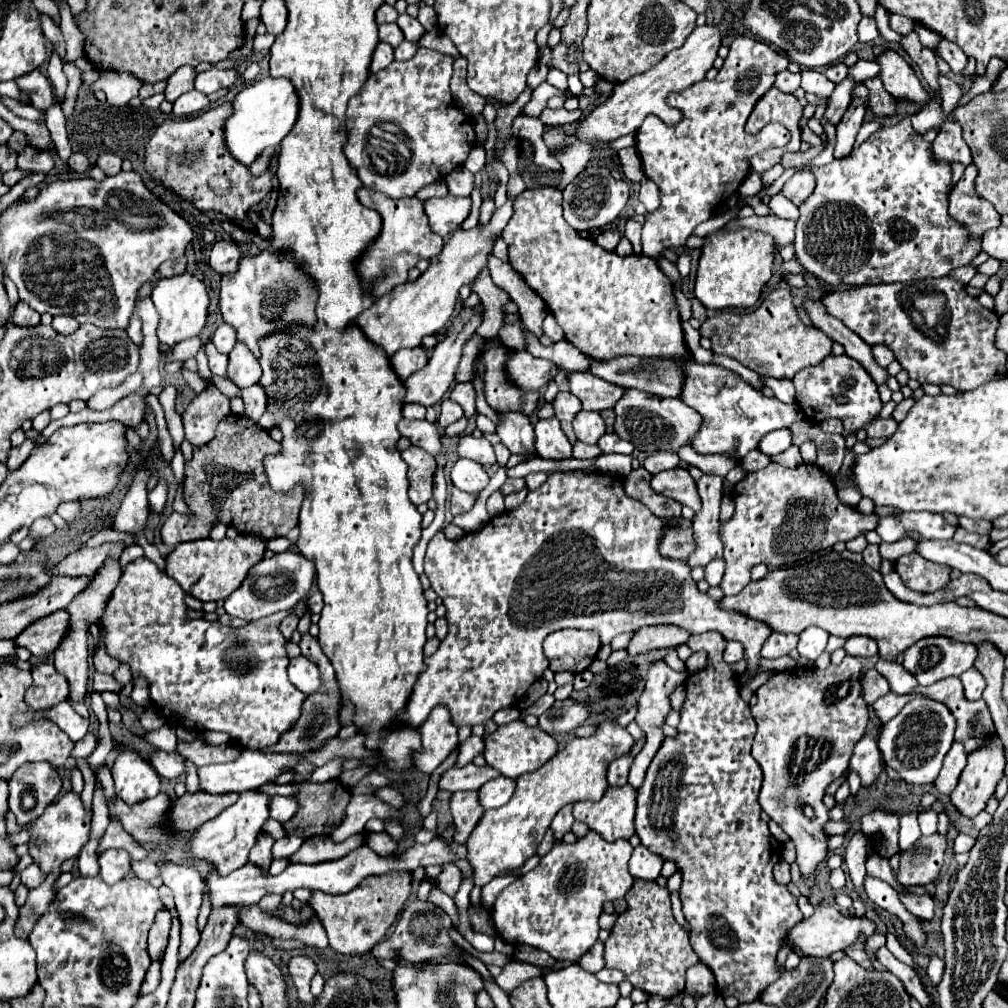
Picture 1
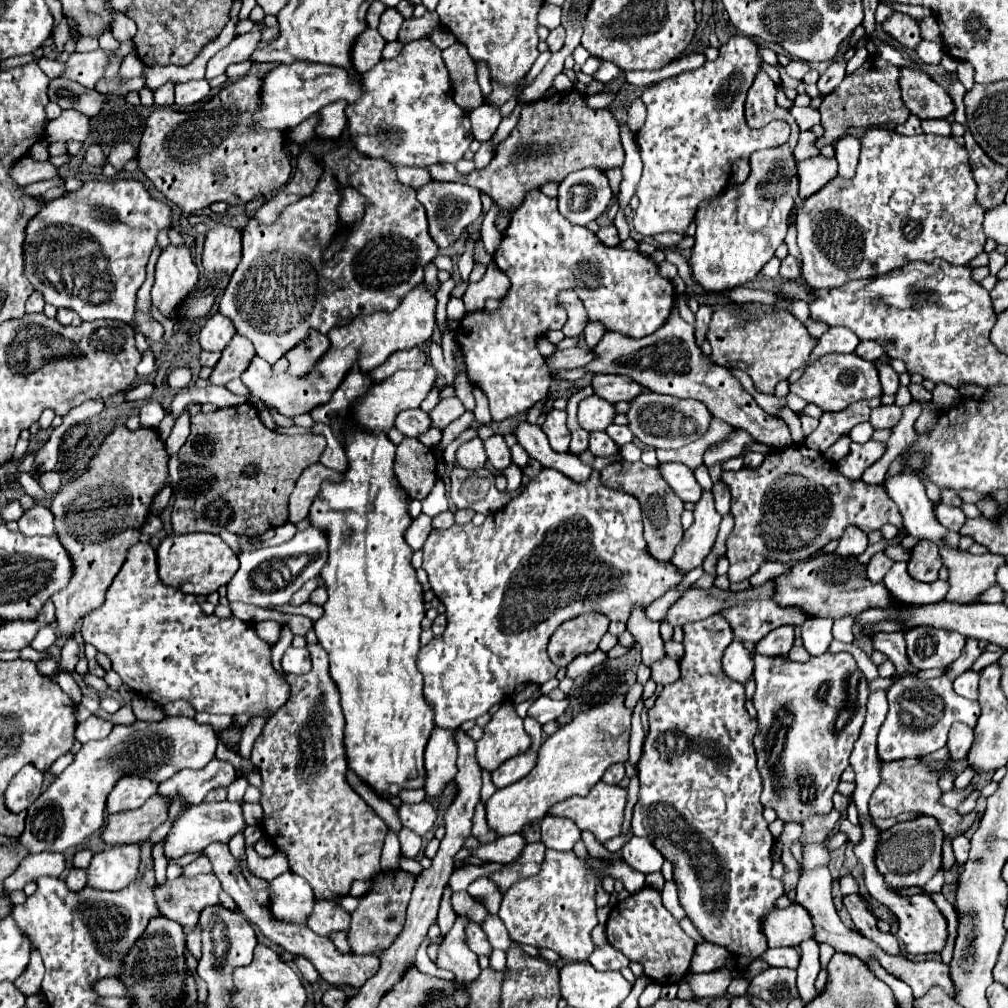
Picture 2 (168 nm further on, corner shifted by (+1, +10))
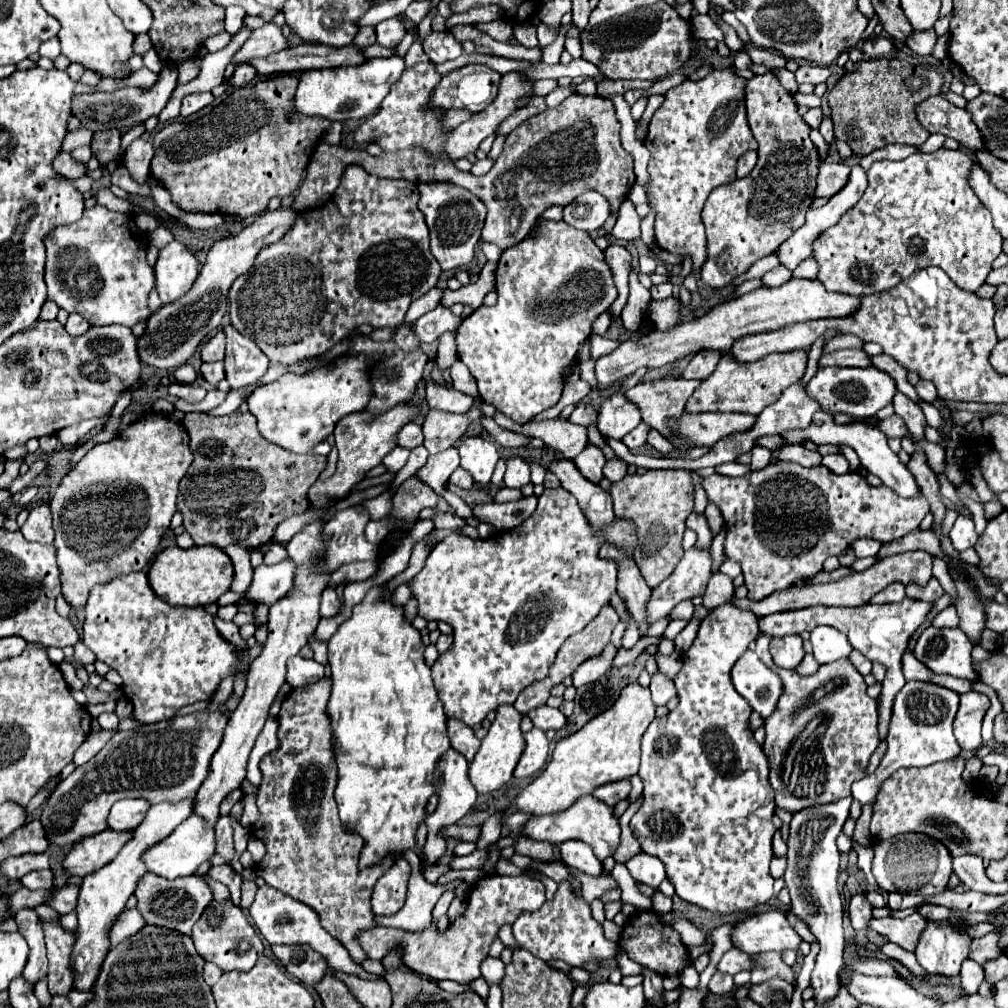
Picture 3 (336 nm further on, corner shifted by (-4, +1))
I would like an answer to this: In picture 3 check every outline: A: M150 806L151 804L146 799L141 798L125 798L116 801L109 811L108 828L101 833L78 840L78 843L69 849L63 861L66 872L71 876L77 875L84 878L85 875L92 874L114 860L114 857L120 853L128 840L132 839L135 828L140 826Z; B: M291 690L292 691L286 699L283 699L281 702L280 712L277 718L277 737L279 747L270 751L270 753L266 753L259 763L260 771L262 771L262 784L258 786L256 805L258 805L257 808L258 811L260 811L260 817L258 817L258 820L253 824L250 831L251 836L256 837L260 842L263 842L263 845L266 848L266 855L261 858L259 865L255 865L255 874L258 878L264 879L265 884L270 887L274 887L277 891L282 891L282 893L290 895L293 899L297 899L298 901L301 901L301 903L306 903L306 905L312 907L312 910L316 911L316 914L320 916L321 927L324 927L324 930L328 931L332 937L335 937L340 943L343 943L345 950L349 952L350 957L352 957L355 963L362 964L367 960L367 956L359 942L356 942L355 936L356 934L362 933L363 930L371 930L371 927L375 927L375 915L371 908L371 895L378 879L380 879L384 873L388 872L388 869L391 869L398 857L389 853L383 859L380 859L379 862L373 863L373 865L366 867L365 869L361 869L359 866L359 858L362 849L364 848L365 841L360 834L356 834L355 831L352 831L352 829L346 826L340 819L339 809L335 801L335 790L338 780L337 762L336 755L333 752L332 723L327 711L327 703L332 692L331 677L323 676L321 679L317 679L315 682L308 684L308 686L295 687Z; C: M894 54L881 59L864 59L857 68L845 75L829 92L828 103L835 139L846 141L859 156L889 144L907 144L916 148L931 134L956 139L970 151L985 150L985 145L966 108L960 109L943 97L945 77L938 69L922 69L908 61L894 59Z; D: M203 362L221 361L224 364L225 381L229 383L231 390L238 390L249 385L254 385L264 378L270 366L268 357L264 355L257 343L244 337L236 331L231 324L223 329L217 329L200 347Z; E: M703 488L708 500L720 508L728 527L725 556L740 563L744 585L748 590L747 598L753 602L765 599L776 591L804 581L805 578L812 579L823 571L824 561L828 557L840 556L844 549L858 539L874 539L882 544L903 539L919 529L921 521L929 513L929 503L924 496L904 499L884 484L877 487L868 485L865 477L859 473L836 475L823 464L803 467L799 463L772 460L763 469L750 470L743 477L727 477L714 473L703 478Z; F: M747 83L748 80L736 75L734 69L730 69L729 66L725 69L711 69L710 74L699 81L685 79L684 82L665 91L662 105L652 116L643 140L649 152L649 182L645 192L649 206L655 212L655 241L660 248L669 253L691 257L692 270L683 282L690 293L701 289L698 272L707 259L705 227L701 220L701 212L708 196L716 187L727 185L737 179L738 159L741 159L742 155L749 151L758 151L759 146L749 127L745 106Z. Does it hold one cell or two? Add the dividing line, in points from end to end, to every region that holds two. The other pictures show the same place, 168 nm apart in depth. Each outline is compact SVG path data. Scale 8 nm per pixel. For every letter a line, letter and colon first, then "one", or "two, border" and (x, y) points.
A: two, border (108, 828), (114, 830), (134, 829)
B: one
C: two, border (941, 94), (927, 96), (914, 109), (916, 119), (931, 133)
D: two, border (223, 329), (225, 338), (223, 361)
E: one
F: one

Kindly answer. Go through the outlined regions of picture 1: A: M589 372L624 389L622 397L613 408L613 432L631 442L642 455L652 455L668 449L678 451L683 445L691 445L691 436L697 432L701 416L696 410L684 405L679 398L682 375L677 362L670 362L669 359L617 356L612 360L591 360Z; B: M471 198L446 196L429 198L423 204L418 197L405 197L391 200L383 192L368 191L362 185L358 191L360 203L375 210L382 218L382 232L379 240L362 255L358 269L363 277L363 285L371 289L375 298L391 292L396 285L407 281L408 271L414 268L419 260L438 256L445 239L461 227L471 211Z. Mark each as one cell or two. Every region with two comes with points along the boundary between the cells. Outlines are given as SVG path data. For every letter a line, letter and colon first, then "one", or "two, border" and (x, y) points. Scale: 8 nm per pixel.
A: two, border (624, 389), (626, 387), (634, 387), (653, 395), (678, 398)
B: two, border (424, 204), (424, 212), (429, 226), (444, 239)

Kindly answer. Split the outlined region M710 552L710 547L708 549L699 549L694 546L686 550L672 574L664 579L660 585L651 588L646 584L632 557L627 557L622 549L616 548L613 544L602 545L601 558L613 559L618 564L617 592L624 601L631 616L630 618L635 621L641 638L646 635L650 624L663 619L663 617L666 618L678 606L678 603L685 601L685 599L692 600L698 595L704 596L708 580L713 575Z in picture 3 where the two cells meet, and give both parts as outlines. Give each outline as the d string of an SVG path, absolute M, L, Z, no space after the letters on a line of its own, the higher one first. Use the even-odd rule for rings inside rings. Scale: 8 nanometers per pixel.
M613 544L602 545L601 558L613 559L618 564L617 592L624 601L630 618L635 621L641 638L646 635L650 622L647 615L647 603L652 588L646 584L641 571L632 557L627 557L622 549Z
M692 547L680 558L672 574L652 588L647 603L648 621L666 618L678 603L704 596L712 573L712 555L708 549Z

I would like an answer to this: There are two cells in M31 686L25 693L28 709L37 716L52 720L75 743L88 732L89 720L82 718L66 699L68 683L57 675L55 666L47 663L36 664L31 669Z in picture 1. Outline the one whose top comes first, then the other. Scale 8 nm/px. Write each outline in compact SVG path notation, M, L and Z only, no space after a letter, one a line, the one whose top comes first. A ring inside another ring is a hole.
M47 663L36 664L31 669L31 686L25 693L28 709L38 713L64 703L69 687L63 676L57 675L55 666Z
M67 701L50 709L38 712L37 716L52 720L75 743L88 732L89 720L82 718Z

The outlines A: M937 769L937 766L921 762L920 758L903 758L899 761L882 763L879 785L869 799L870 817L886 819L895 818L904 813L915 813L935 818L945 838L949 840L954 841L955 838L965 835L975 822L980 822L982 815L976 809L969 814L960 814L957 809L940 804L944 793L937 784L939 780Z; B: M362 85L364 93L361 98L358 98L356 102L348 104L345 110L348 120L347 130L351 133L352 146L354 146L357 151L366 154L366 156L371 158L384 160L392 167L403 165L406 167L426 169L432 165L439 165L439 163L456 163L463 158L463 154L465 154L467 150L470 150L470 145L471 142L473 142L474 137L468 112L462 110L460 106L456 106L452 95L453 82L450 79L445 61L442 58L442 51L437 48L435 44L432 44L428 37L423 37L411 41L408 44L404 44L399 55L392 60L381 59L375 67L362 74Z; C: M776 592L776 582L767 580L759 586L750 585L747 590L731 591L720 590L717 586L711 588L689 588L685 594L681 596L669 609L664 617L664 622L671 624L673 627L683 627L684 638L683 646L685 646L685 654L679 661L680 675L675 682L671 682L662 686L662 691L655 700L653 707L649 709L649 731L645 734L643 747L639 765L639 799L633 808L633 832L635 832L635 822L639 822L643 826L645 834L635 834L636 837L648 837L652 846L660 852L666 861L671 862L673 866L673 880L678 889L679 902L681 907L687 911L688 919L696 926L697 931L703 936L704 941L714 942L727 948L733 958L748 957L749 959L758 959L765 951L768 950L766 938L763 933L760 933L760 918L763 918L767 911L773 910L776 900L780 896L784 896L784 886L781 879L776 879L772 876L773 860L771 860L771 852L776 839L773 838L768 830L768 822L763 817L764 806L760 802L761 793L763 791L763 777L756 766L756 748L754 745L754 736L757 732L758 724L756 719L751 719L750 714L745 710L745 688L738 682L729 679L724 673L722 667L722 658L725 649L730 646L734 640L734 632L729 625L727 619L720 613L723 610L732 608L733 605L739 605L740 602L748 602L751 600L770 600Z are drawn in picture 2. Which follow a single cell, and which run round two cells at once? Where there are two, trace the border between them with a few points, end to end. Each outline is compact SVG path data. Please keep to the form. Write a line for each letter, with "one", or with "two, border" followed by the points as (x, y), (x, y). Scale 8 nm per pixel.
A: one
B: one
C: two, border (719, 613), (690, 621), (681, 626)

